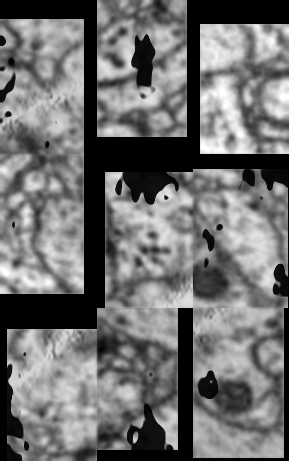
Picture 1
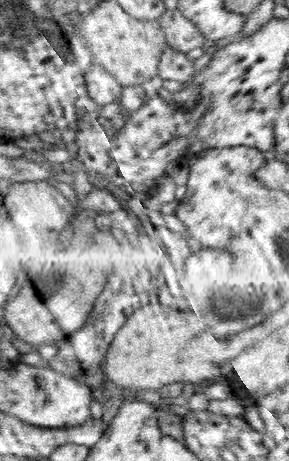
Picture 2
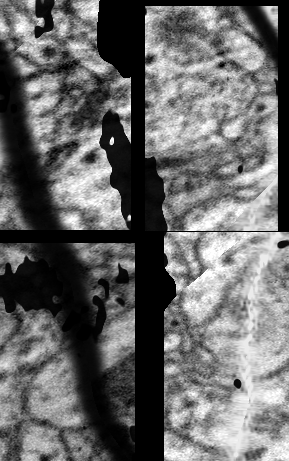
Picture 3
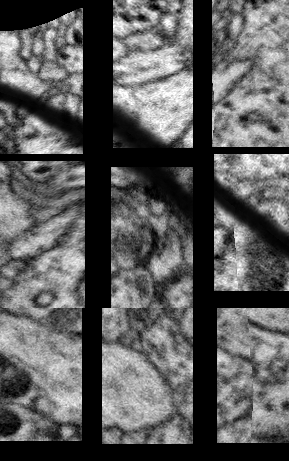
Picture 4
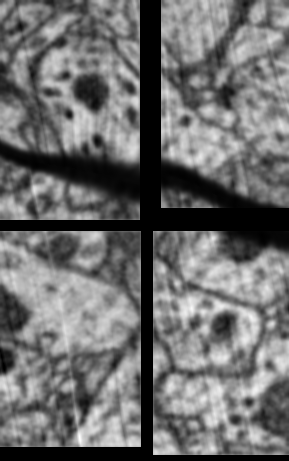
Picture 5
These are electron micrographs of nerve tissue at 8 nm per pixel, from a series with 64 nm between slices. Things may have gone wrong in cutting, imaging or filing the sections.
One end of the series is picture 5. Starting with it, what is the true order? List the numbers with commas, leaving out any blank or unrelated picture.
5, 4, 3, 1, 2

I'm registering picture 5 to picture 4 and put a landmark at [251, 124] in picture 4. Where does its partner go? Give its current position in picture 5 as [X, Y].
[275, 102]

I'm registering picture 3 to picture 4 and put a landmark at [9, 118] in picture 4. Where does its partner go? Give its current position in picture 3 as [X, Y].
[62, 90]

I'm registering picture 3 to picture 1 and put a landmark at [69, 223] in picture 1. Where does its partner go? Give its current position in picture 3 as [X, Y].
[273, 306]

